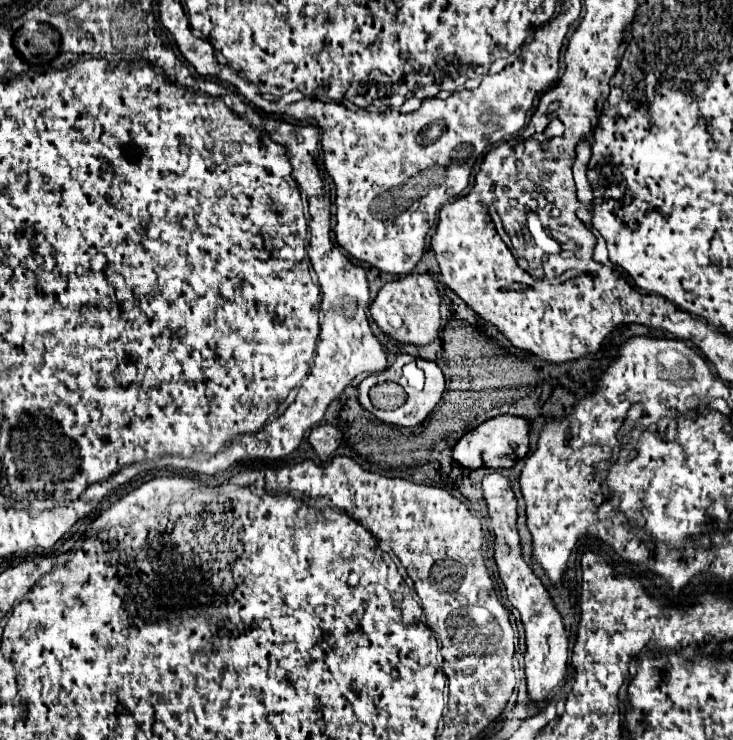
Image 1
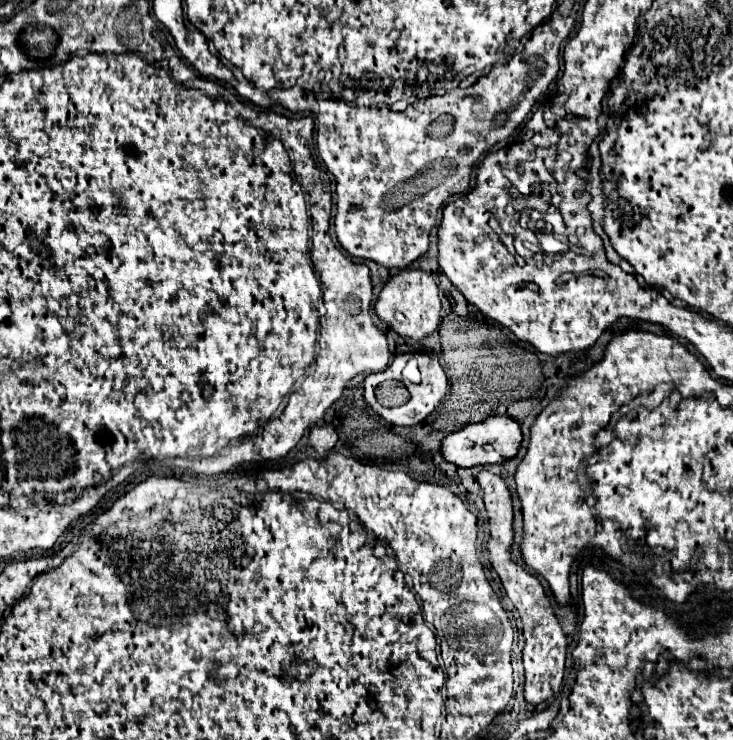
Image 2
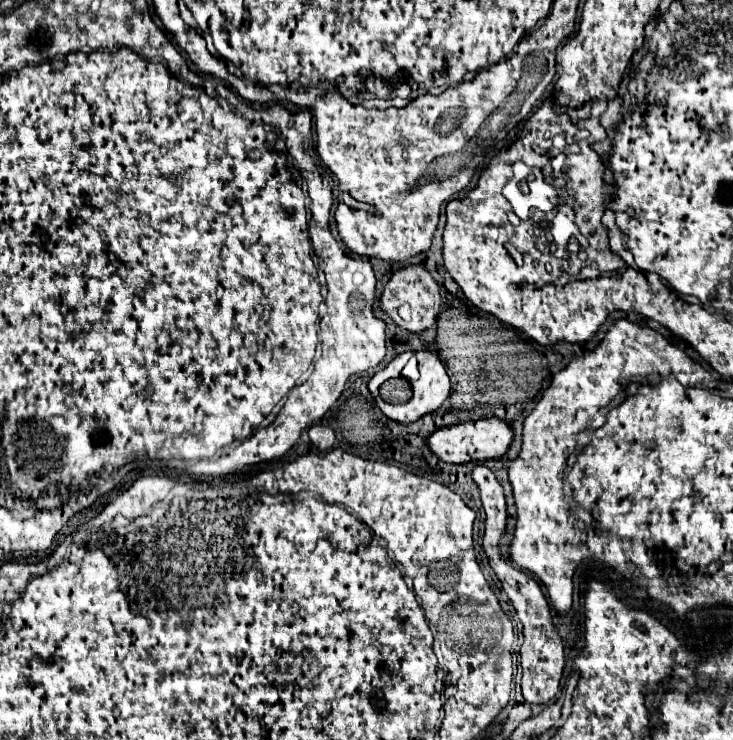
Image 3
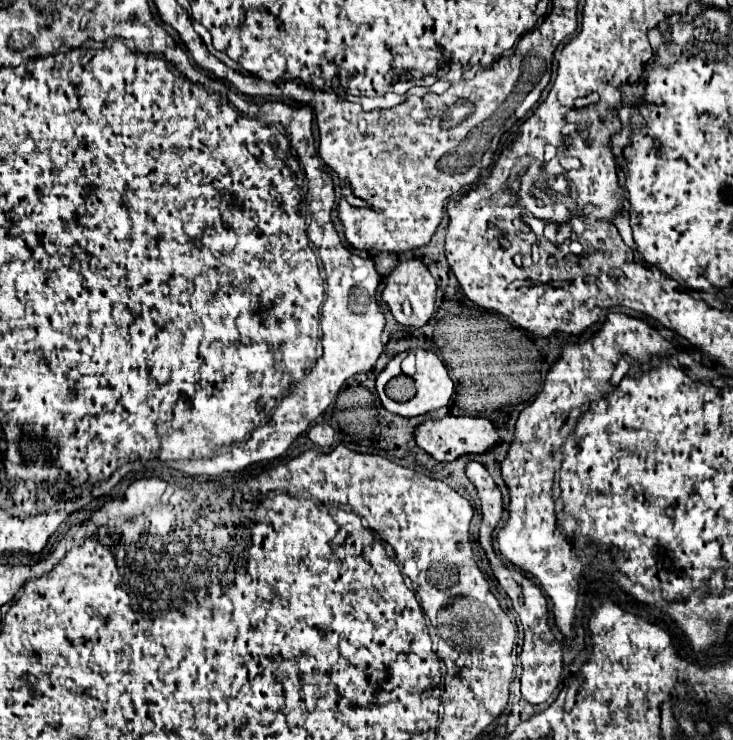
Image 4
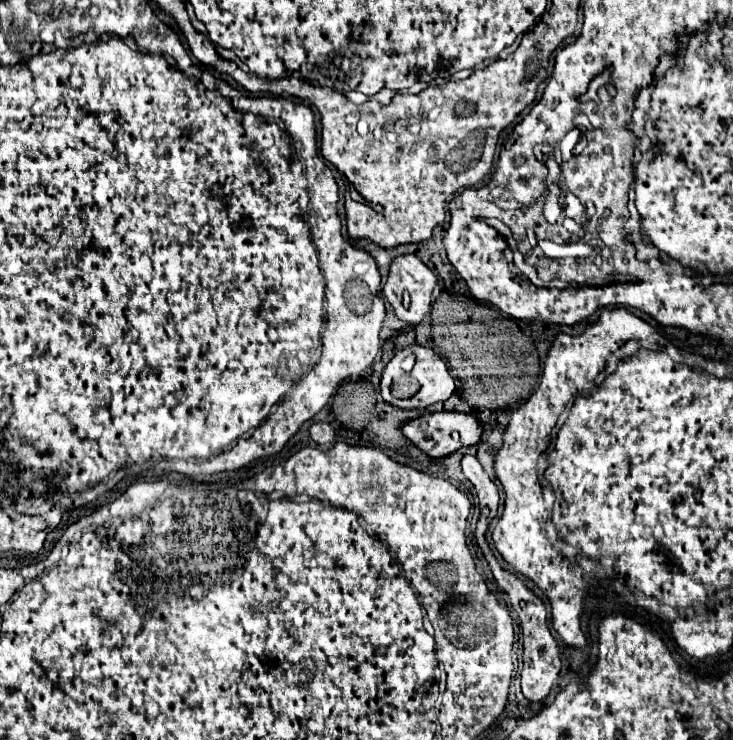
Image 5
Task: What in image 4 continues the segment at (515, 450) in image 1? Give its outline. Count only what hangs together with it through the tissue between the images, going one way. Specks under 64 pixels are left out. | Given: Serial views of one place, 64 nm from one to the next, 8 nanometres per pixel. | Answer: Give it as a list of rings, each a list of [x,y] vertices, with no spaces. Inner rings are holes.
[[[446,416],[442,420],[428,420],[416,428],[416,442],[422,450],[434,456],[438,462],[454,462],[466,454],[484,454],[502,442],[498,428],[488,418],[470,416]]]

